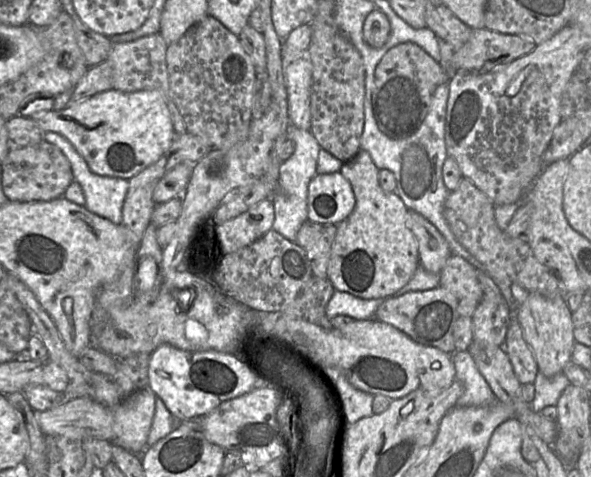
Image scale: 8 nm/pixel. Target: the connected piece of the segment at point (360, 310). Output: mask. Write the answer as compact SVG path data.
M335 290L326 306L326 317L331 320L337 315L346 315L354 320L367 320L375 317L378 307L384 299L362 299Z

